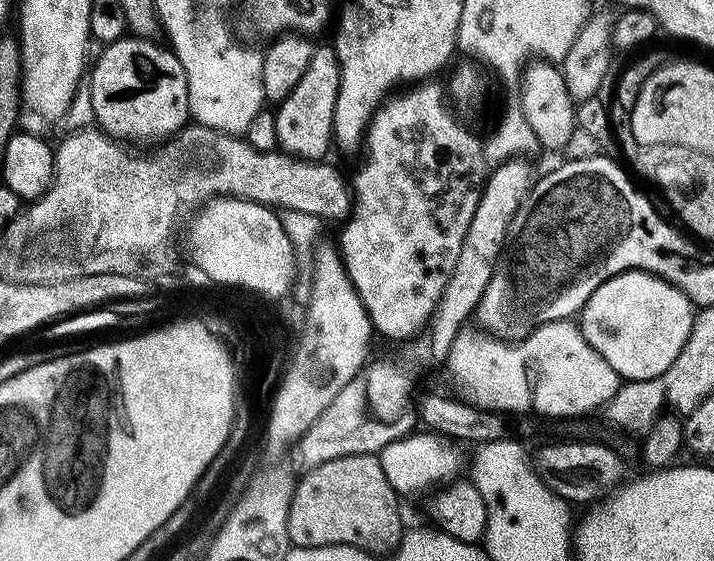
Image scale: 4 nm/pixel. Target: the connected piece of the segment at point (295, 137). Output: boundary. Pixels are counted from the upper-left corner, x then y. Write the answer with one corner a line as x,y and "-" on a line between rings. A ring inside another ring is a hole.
317,47
306,72
302,74
298,84
294,86
288,97
282,100
275,109
278,122
278,142
280,148
290,156
299,156
301,160
323,161
328,152
328,144
333,143
332,123
334,122
334,102
338,98
338,86
340,85
340,63
336,57
335,47

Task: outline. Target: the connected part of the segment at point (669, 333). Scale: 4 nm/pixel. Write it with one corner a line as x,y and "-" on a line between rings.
623,272
598,286
578,313
580,332
625,381
658,378
678,358
694,319
692,300
681,288
649,272

